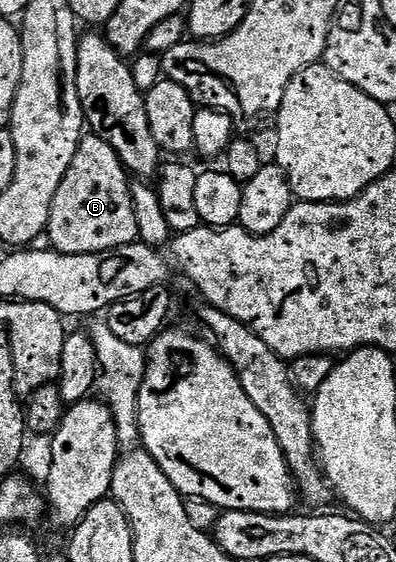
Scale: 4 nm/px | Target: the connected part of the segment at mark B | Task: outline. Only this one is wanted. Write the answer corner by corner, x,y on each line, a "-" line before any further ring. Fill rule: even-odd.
85,135
77,147
77,155
73,155
73,163
69,163
69,171
61,179
61,187
57,187
57,195
53,195
53,207
49,215
45,234
50,248
65,255
89,255
104,253
122,245
134,245
139,241
137,231
137,215
133,207
131,194
132,178
127,168
121,163
117,151
104,137

